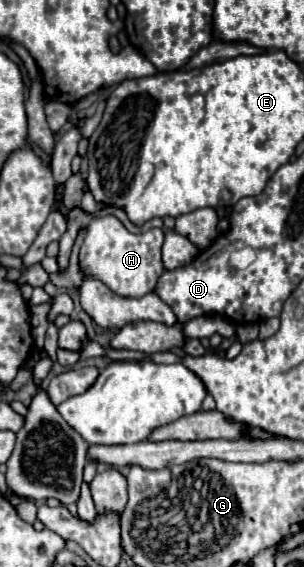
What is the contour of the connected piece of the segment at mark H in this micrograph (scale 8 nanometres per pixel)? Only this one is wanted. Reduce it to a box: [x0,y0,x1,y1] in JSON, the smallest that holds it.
[80,215,164,297]

